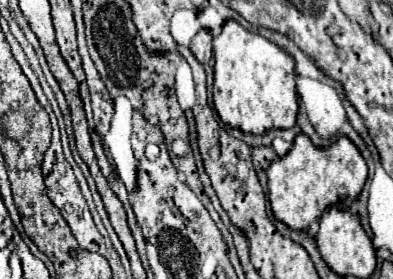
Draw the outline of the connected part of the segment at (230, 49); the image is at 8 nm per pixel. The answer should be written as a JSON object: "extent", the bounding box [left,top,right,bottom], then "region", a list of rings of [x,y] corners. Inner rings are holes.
{"extent":[214,20,298,134],"region":[[[226,20],[222,32],[214,38],[214,106],[224,124],[240,128],[250,134],[264,134],[272,128],[292,128],[298,116],[298,94],[296,94],[296,72],[294,58],[278,44],[266,40],[256,32],[248,32],[236,20]]]}

